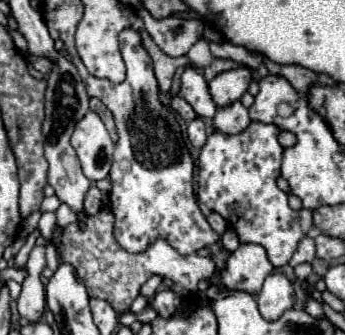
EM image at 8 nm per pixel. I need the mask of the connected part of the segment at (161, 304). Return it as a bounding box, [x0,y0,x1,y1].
[151,289,181,317]

